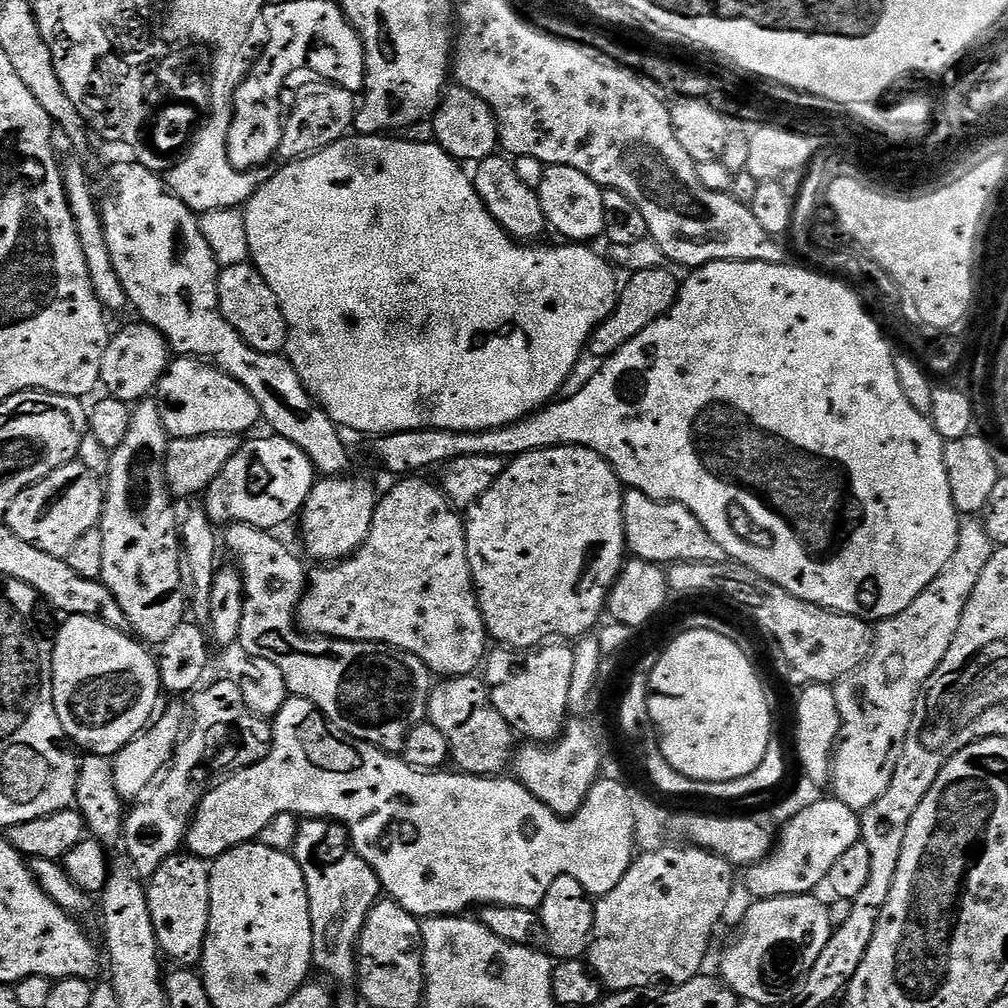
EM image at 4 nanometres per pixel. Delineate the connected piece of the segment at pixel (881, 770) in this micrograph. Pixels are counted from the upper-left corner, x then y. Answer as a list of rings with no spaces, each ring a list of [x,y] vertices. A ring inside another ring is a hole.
[[[976,518],[965,519],[960,526],[958,546],[938,578],[902,614],[875,625],[868,661],[835,684],[840,738],[832,753],[830,789],[831,795],[846,802],[850,810],[865,812],[886,794],[910,730],[916,702],[942,658],[946,658],[946,650],[950,650],[950,642],[958,634],[958,622],[962,622],[966,602],[978,578],[982,578],[982,570],[986,570],[993,551],[992,539],[983,523]]]

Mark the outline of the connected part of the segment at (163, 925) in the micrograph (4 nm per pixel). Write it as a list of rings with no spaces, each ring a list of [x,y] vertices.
[[[177,854],[167,856],[158,870],[147,881],[150,922],[154,922],[154,934],[161,953],[173,960],[176,966],[196,966],[204,959],[204,943],[210,926],[210,864],[200,856]]]

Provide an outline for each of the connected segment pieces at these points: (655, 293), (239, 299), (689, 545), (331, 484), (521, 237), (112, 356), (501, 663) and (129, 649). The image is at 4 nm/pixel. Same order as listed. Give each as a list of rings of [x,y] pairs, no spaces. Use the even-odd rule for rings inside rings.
[[[671,267],[633,272],[627,279],[629,280],[625,284],[623,281],[619,289],[614,310],[592,332],[592,337],[588,340],[587,351],[600,356],[599,358],[607,358],[613,352],[622,350],[622,346],[626,346],[630,338],[638,338],[638,334],[642,334],[642,330],[646,330],[650,322],[658,322],[658,318],[665,316],[680,298],[681,283],[678,278],[674,278]]]
[[[249,262],[221,268],[218,278],[218,294],[220,295],[220,313],[238,330],[238,334],[254,350],[262,354],[280,354],[288,347],[288,323],[284,317],[282,306],[278,306],[278,298],[274,290],[262,278],[256,265]]]
[[[628,490],[624,493],[624,505],[622,506],[624,515],[624,529],[626,530],[626,542],[629,553],[637,560],[645,560],[651,564],[661,566],[671,566],[674,564],[722,564],[728,560],[726,550],[706,534],[706,526],[686,510],[686,506],[681,504],[670,504],[667,500],[655,500],[646,494],[635,490]]]
[[[330,476],[317,479],[312,492],[306,498],[304,520],[304,544],[316,562],[339,562],[347,560],[358,551],[370,534],[372,519],[376,513],[378,492],[368,480],[355,476]]]
[[[493,154],[479,161],[475,168],[476,173],[473,171],[470,179],[476,187],[476,193],[480,195],[485,210],[500,223],[512,239],[521,242],[539,241],[543,237],[540,235],[546,232],[544,211],[537,189],[522,183],[522,178],[518,178],[515,163],[507,155]]]
[[[143,322],[128,324],[120,333],[109,339],[106,354],[102,358],[100,383],[111,399],[121,400],[128,405],[147,400],[156,391],[156,385],[164,376],[170,363],[170,349],[164,335],[154,326]]]
[[[548,642],[535,650],[496,651],[500,652],[493,651],[486,660],[486,683],[498,714],[502,714],[513,732],[525,741],[559,740],[570,716],[570,678],[574,674],[573,649],[564,642]]]
[[[70,616],[63,622],[52,646],[52,693],[58,722],[62,722],[62,730],[66,730],[69,741],[77,749],[85,748],[85,753],[94,756],[115,757],[145,731],[157,715],[156,703],[162,697],[157,657],[153,653],[151,656],[149,649],[128,632],[106,626],[92,616]]]

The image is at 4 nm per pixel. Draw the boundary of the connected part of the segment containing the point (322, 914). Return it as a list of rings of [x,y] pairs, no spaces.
[[[301,819],[294,855],[306,878],[315,971],[325,972],[329,981],[353,983],[358,976],[360,935],[370,910],[382,896],[378,874],[357,854],[347,828],[335,820]]]

